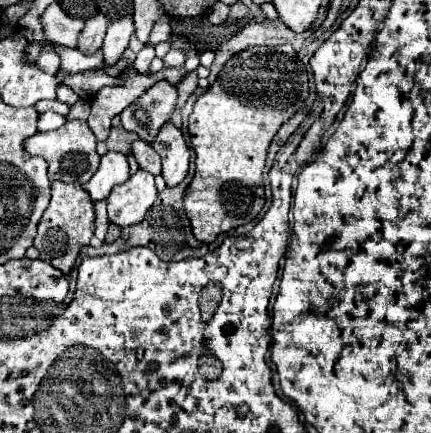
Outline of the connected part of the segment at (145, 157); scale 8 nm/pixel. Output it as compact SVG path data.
M141 140L133 142L133 156L135 156L135 160L137 160L137 164L139 164L141 170L145 170L145 172L149 172L153 176L161 174L161 158L151 148L151 144L141 142Z

